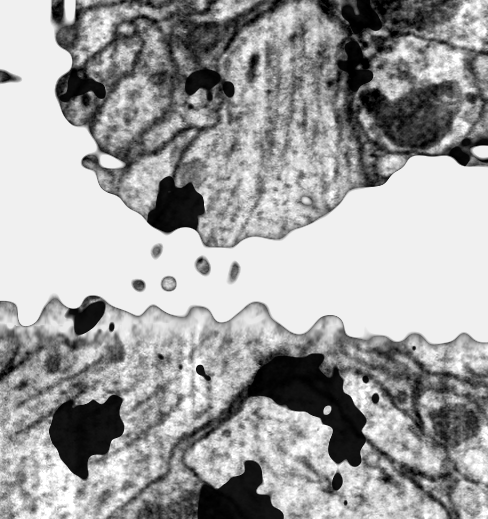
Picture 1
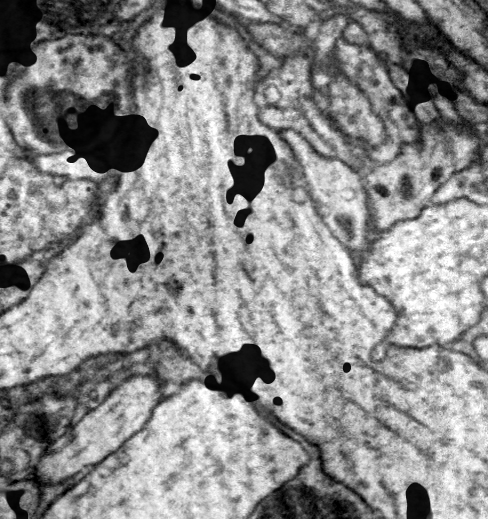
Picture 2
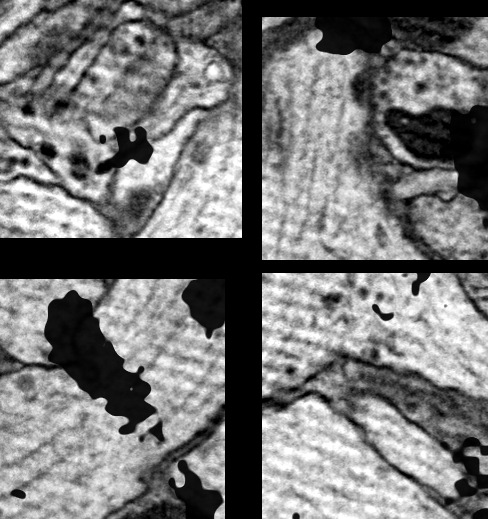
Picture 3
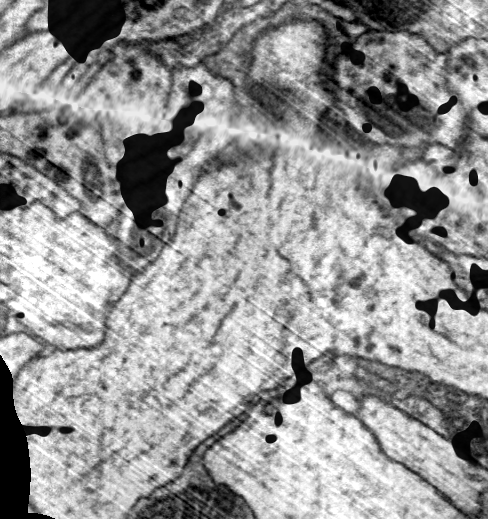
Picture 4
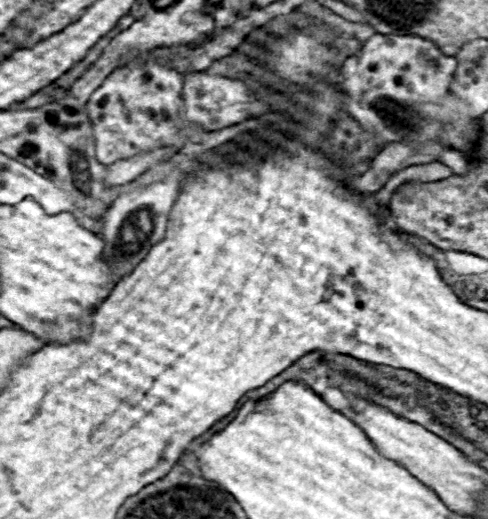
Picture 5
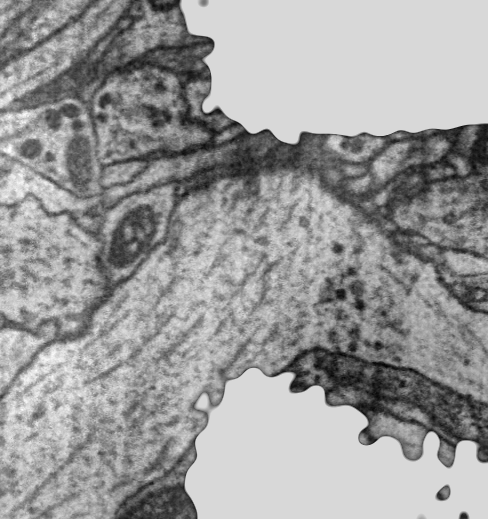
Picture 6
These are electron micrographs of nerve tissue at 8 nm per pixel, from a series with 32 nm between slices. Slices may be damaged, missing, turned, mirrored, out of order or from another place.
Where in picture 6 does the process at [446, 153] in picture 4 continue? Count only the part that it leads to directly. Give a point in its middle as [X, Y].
[463, 164]

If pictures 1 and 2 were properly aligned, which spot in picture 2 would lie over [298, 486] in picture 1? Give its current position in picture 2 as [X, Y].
[197, 485]

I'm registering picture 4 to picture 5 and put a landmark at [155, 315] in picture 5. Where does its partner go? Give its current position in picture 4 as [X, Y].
[166, 318]

